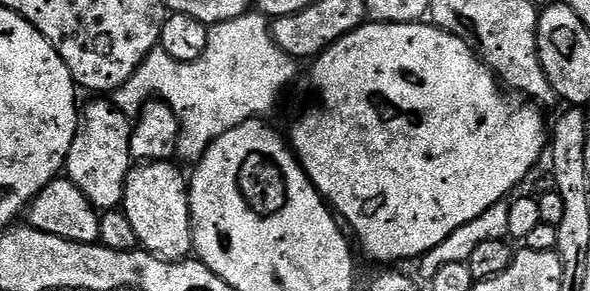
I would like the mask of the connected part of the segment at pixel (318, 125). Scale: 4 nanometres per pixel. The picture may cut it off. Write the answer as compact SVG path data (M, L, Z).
M433 23L361 25L334 45L329 45L323 53L319 53L313 58L312 65L314 70L310 77L314 80L314 94L310 97L310 110L299 121L291 123L288 144L294 150L294 155L302 164L310 182L318 188L322 200L347 226L350 224L354 228L353 236L356 241L358 236L363 251L374 261L398 261L401 257L422 258L425 253L432 251L432 247L444 243L444 239L448 239L448 235L452 235L456 227L476 219L476 215L484 215L488 207L507 200L515 192L513 189L533 171L534 164L541 157L543 160L547 152L548 121L542 118L543 110L530 103L509 109L502 98L503 90L497 76L491 73L472 46Z

